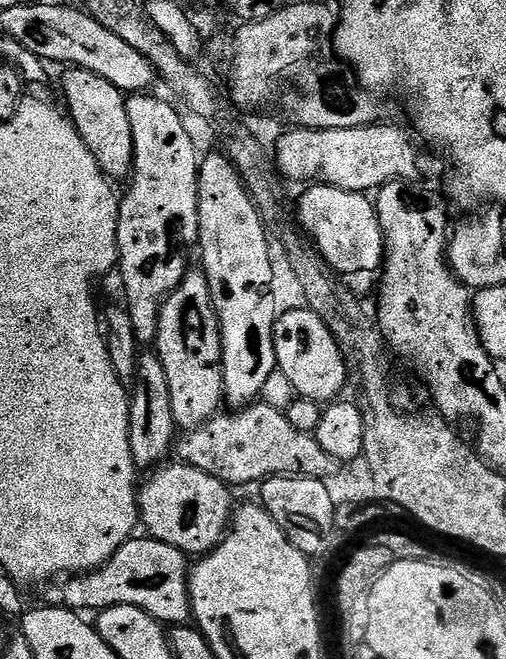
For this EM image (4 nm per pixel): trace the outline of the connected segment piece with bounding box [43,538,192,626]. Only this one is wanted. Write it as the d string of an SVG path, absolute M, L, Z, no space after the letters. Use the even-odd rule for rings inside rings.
M143 539L128 540L102 567L93 572L45 587L43 603L70 608L79 613L83 613L84 608L103 610L110 606L138 606L138 610L150 614L150 618L165 626L187 625L192 620L192 603L188 593L190 568L184 553L166 542ZM64 582L65 584L60 584Z

